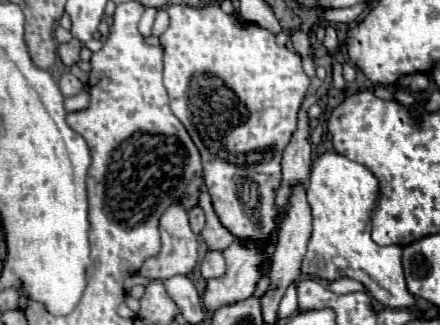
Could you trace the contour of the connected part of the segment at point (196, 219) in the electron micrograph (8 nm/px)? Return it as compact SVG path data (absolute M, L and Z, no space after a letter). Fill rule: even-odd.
M194 206L194 208L188 212L188 216L190 216L190 228L192 228L192 232L194 232L194 234L200 234L202 228L204 228L204 212L202 212L202 208Z

